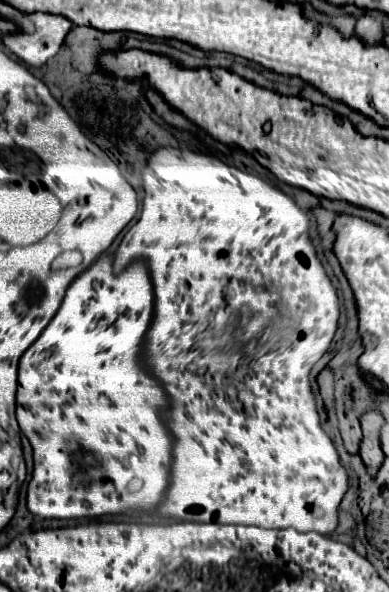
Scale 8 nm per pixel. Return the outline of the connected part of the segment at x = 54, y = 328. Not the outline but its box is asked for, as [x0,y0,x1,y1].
[16,252,174,520]

